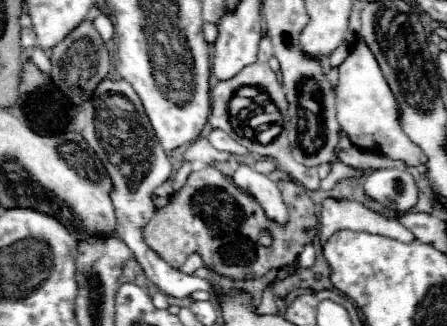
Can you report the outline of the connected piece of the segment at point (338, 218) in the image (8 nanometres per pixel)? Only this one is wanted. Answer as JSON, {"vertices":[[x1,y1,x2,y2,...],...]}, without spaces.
{"vertices":[[326,198,322,202,320,226,318,226,320,246,324,246,326,240,342,228,364,230,370,234,382,234,382,236,390,236,390,238,396,238,402,242,414,240,414,234,410,230,406,230,400,222,390,220,390,218,366,208,358,200]]}

